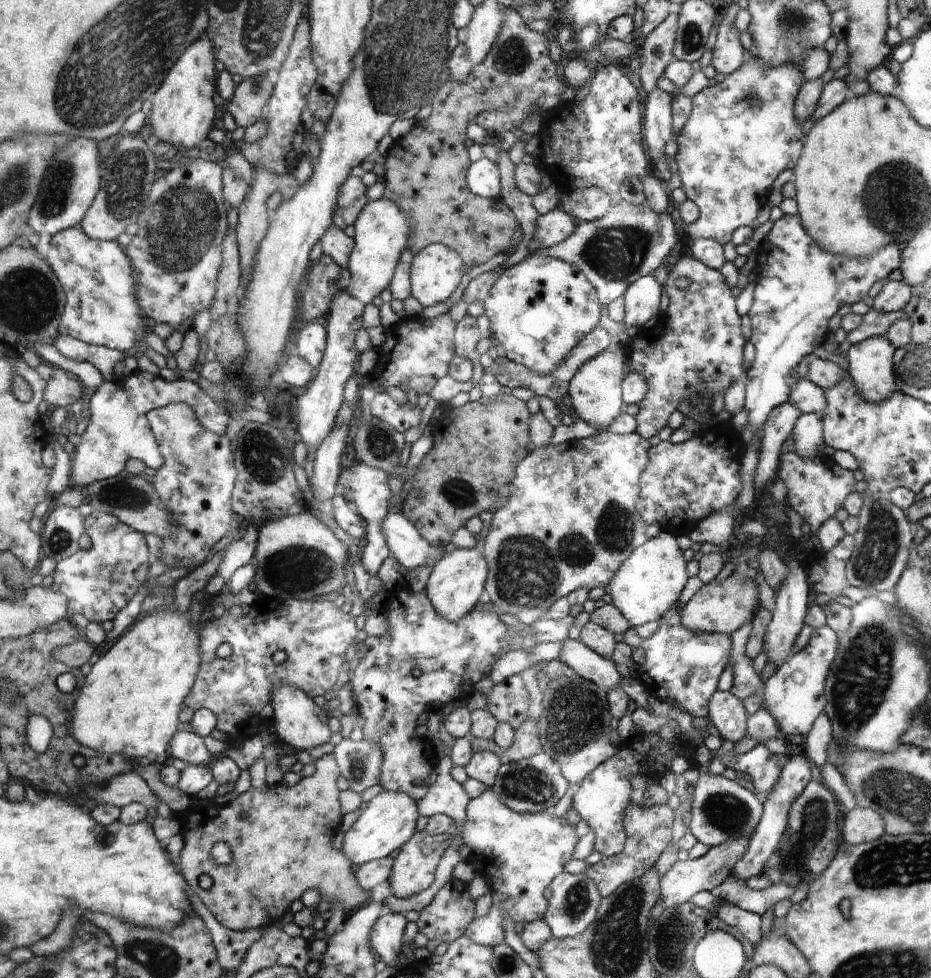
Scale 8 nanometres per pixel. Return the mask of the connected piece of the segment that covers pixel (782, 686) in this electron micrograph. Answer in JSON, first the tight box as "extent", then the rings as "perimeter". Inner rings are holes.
{"extent":[763,624,837,740],"perimeter":[[[825,624],[811,628],[807,644],[797,654],[783,660],[777,670],[765,680],[763,694],[765,704],[769,708],[769,716],[777,720],[789,740],[795,740],[799,734],[809,734],[815,716],[823,712],[827,704],[825,674],[831,670],[831,660],[835,660],[835,640],[837,634],[831,632]]]}

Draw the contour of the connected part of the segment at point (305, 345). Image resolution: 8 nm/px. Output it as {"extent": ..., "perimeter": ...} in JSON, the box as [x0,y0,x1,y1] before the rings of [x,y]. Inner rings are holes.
{"extent":[299,324,329,368],"perimeter":[[[303,324],[299,328],[299,356],[305,358],[311,368],[317,368],[323,364],[323,356],[327,352],[327,342],[329,342],[329,332],[327,326],[323,324]]]}

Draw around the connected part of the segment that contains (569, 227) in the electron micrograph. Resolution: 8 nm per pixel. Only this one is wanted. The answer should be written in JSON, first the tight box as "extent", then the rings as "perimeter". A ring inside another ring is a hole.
{"extent":[535,208,577,250],"perimeter":[[[557,208],[549,214],[539,216],[535,240],[541,244],[543,250],[555,248],[555,246],[563,244],[563,240],[567,240],[567,236],[571,236],[571,232],[575,232],[575,226],[577,226],[577,222],[573,218],[569,218],[561,208]]]}

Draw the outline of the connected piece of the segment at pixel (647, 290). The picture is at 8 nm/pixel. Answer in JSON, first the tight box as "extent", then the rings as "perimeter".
{"extent":[623,276,661,330],"perimeter":[[[653,276],[635,280],[635,284],[631,284],[623,296],[623,326],[633,326],[639,330],[657,312],[659,298],[661,286]]]}

